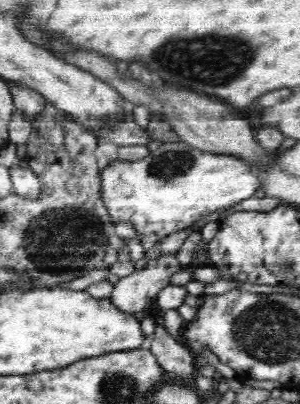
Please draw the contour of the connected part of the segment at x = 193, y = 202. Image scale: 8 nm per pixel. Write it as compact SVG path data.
M184 142L162 143L156 153L140 161L127 162L119 158L109 161L105 167L100 168L99 176L100 195L110 221L112 224L133 225L145 250L165 236L192 226L219 209L229 208L243 199L249 199L258 189L262 189L259 172L246 161L233 156L203 153Z

